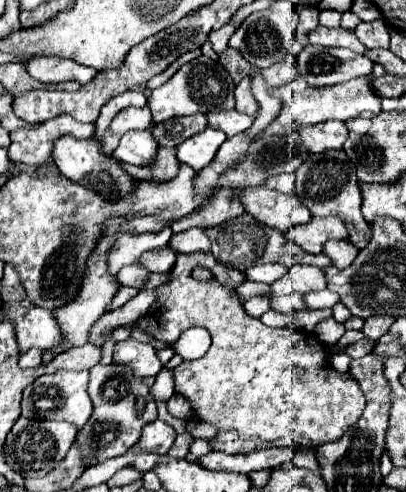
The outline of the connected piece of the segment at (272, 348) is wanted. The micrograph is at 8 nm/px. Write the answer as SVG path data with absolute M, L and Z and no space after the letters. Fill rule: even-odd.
M212 253L176 255L176 263L170 271L170 283L156 289L158 301L148 313L150 331L154 333L154 339L162 339L166 343L176 343L182 331L190 327L204 327L212 337L212 345L202 359L184 361L174 369L176 393L188 397L196 417L218 427L218 437L210 441L214 451L248 453L270 447L272 431L316 431L316 447L340 439L348 427L356 425L364 411L364 395L360 387L348 373L338 373L328 363L326 347L316 341L314 333L292 327L266 327L260 319L246 315L242 309L242 299L234 293L234 287L244 279L246 277L242 271L220 265ZM196 267L208 269L214 277L210 281L192 279L190 273Z

